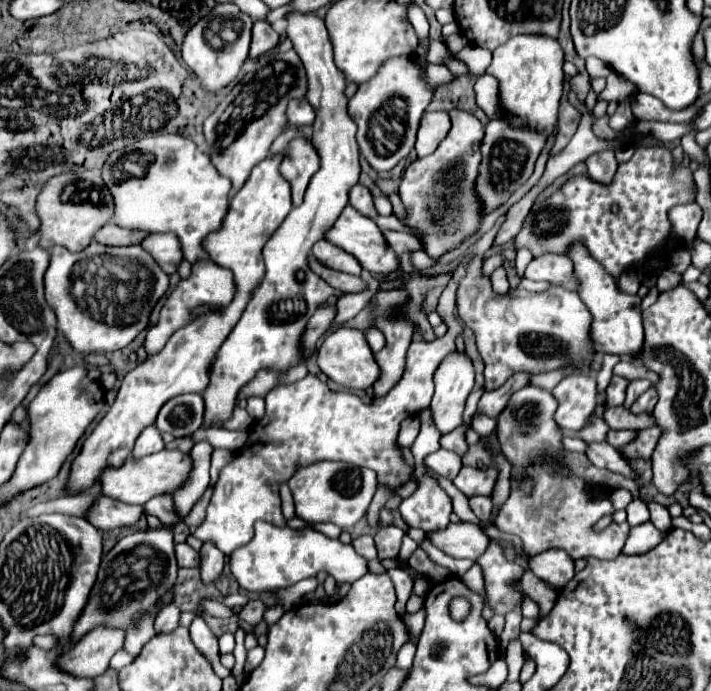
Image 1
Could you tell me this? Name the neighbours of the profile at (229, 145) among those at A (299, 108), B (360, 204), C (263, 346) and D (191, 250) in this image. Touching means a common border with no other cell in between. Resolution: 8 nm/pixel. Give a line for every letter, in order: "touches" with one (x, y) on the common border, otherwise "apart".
A: touches (286, 107)
B: apart
C: touches (304, 75)
D: touches (218, 172)

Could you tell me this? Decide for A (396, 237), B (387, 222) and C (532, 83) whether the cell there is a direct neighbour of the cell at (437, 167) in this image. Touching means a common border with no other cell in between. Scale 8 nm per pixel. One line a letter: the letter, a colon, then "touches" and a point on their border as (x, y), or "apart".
A: touches (418, 240)
B: touches (408, 226)
C: touches (478, 171)

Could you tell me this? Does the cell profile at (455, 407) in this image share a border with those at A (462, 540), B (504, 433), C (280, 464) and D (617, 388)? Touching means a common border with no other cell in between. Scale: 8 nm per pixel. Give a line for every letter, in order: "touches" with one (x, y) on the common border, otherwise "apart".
A: apart
B: apart
C: touches (433, 375)
D: apart

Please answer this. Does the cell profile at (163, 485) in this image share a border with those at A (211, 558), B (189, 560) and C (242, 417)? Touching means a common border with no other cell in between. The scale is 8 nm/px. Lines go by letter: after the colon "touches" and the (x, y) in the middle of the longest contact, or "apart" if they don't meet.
A: apart
B: apart
C: apart

